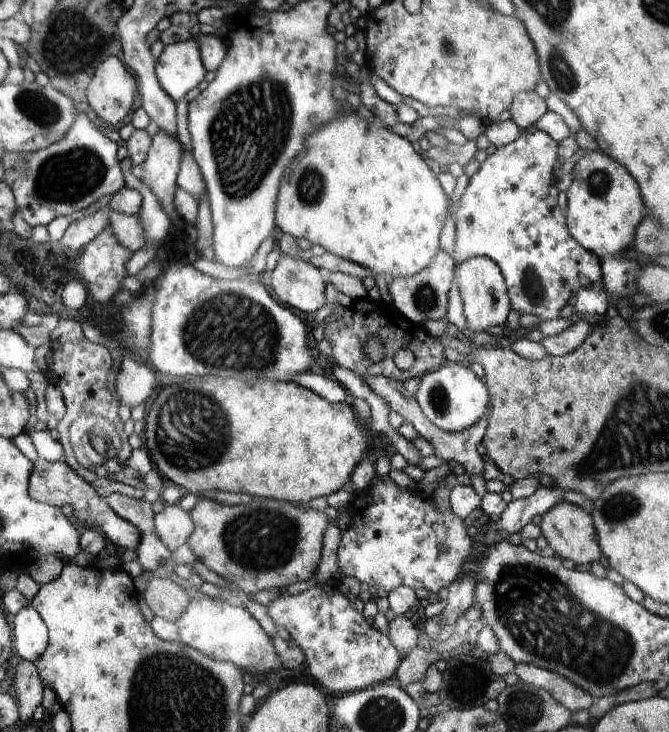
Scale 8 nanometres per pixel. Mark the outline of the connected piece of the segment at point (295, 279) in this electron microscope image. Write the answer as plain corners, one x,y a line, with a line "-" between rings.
281,253
269,285
279,300
304,314
312,314
325,305
326,282
321,269
306,261

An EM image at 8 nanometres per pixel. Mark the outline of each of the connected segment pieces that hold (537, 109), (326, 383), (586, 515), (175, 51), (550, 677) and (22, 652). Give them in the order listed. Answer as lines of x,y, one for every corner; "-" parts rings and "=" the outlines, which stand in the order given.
536,91
519,92
514,95
509,108
511,119
521,128
522,132
532,130
548,108
545,100
=
306,371
295,374
292,381
300,386
309,388
312,392
318,393
322,398
331,403
351,402
350,392
345,389
338,381
334,381
329,375
324,376
=
562,500
555,504
541,516
539,527
541,528
541,535
560,558
570,558
572,562
579,565
592,564
602,556
603,552
598,544
590,510
587,511
575,503
=
194,36
173,45
165,45
155,63
159,85
176,104
204,80
207,71
=
518,663
514,673
519,680
529,685
546,690
556,702
559,702
570,712
589,710
594,704
594,698
582,687
576,686
567,678
548,669
543,669
533,664
=
30,604
15,614
12,632
16,652
24,660
36,662
48,646
48,627
40,613

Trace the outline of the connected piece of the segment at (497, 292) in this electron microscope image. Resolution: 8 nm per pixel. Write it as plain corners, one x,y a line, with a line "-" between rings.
476,255
463,261
456,270
454,286
459,286
460,296
464,304
464,316
469,332
482,332
490,326
504,326
511,306
504,277
498,265
487,256

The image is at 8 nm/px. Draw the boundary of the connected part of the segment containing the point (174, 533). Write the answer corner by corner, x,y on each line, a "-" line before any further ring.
166,503
164,509
155,514
155,533
171,552
184,546
194,532
194,523
189,512
180,505

